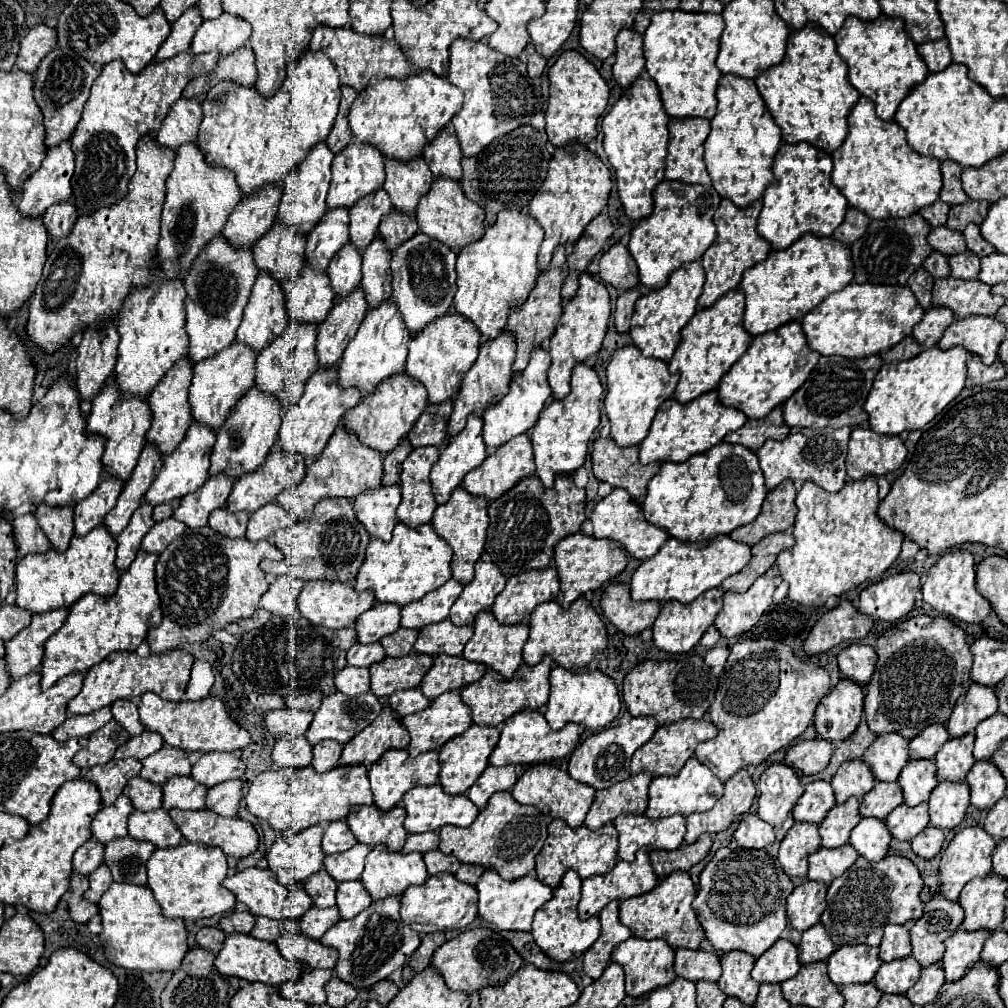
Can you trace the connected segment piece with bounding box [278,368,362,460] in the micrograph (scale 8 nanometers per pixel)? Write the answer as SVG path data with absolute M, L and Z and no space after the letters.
M336 368L316 370L314 376L306 382L302 400L282 416L282 426L278 430L278 442L282 444L286 452L302 454L308 460L314 460L326 448L330 436L336 432L346 410L354 408L362 400L362 392L358 392L358 388L350 388L350 392L338 392L338 386L334 384L334 380L338 380Z

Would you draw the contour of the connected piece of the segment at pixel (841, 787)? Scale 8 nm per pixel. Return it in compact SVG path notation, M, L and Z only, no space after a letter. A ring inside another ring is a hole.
M850 760L838 768L830 784L834 788L836 802L844 804L850 796L860 800L864 794L868 794L874 788L874 774L862 760Z

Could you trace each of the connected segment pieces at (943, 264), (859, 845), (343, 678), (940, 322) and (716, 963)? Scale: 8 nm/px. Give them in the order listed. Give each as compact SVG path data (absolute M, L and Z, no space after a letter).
M932 252L932 254L924 260L924 270L930 272L934 278L946 278L946 276L950 276L948 258L942 256L940 252Z
M862 818L858 826L852 830L850 844L854 850L866 858L868 862L880 862L886 858L888 846L890 846L890 832L886 832L886 824L880 820L866 820Z
M346 666L342 672L336 674L334 684L346 696L356 696L356 694L364 694L370 690L370 678L368 676L370 676L368 668Z
M930 308L930 310L926 310L922 322L914 326L912 336L920 344L922 350L930 350L940 342L946 328L950 326L950 322L954 322L954 316L950 316L950 312L946 312L946 308Z
M676 950L674 970L680 978L690 982L718 982L720 978L720 958L714 952L704 950Z

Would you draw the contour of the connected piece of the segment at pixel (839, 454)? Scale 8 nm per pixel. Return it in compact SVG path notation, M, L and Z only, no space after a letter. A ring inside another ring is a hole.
M802 428L794 434L790 434L786 440L766 440L764 446L756 452L760 460L760 468L766 478L766 488L774 490L784 480L800 480L800 482L814 482L826 492L838 492L846 484L846 448L850 440L852 428Z

